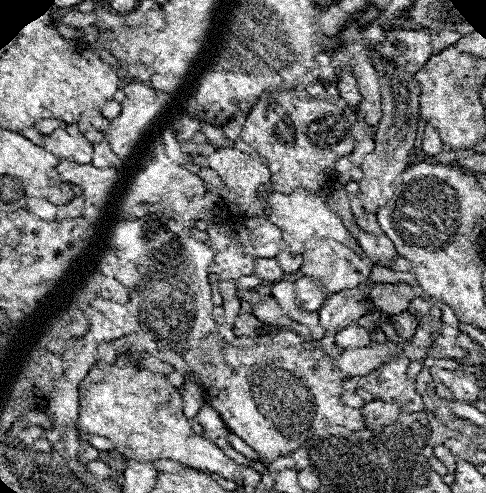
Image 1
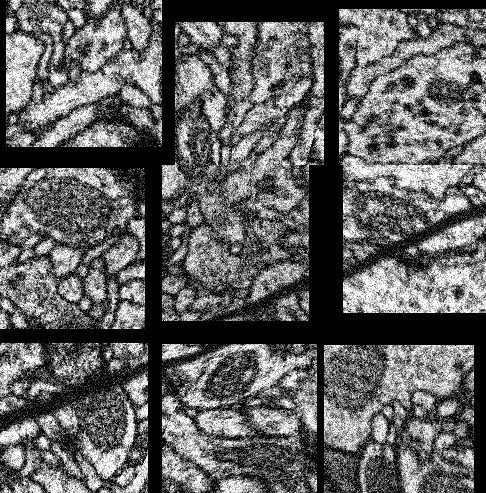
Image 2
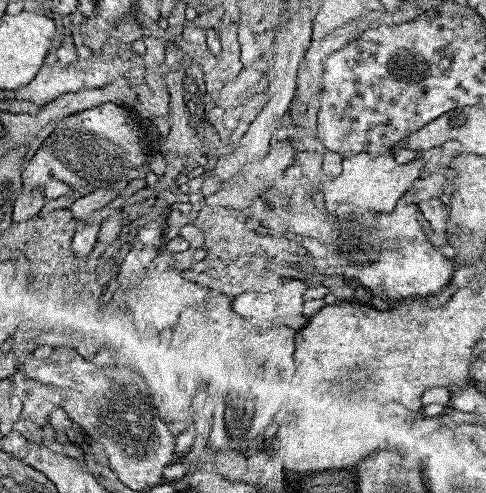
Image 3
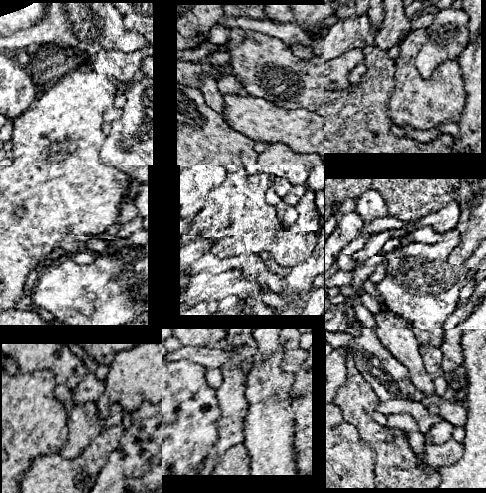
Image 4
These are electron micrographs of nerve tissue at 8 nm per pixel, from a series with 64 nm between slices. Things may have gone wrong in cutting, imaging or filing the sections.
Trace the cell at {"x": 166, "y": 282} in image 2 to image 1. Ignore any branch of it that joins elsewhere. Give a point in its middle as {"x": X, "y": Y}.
{"x": 267, "y": 269}

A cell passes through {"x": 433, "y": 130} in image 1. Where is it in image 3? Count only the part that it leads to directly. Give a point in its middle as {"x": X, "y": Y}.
{"x": 164, "y": 492}

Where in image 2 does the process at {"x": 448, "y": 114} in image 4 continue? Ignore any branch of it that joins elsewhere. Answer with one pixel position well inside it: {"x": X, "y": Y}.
{"x": 13, "y": 355}

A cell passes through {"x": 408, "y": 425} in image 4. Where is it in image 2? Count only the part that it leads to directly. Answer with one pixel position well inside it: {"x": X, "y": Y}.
{"x": 191, "y": 77}

